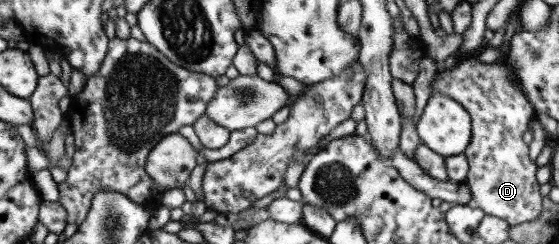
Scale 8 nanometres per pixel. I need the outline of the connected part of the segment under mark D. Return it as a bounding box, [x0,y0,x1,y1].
[430,56,542,226]

